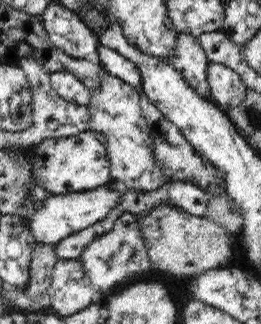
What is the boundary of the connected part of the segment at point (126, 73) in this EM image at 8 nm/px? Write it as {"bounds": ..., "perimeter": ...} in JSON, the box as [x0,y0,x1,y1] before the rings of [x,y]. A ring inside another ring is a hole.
{"bounds":[94,45,142,89],"perimeter":[[[99,45],[94,59],[100,62],[101,68],[106,69],[110,75],[122,79],[136,89],[142,88],[142,77],[136,63],[124,58],[118,51]]]}

